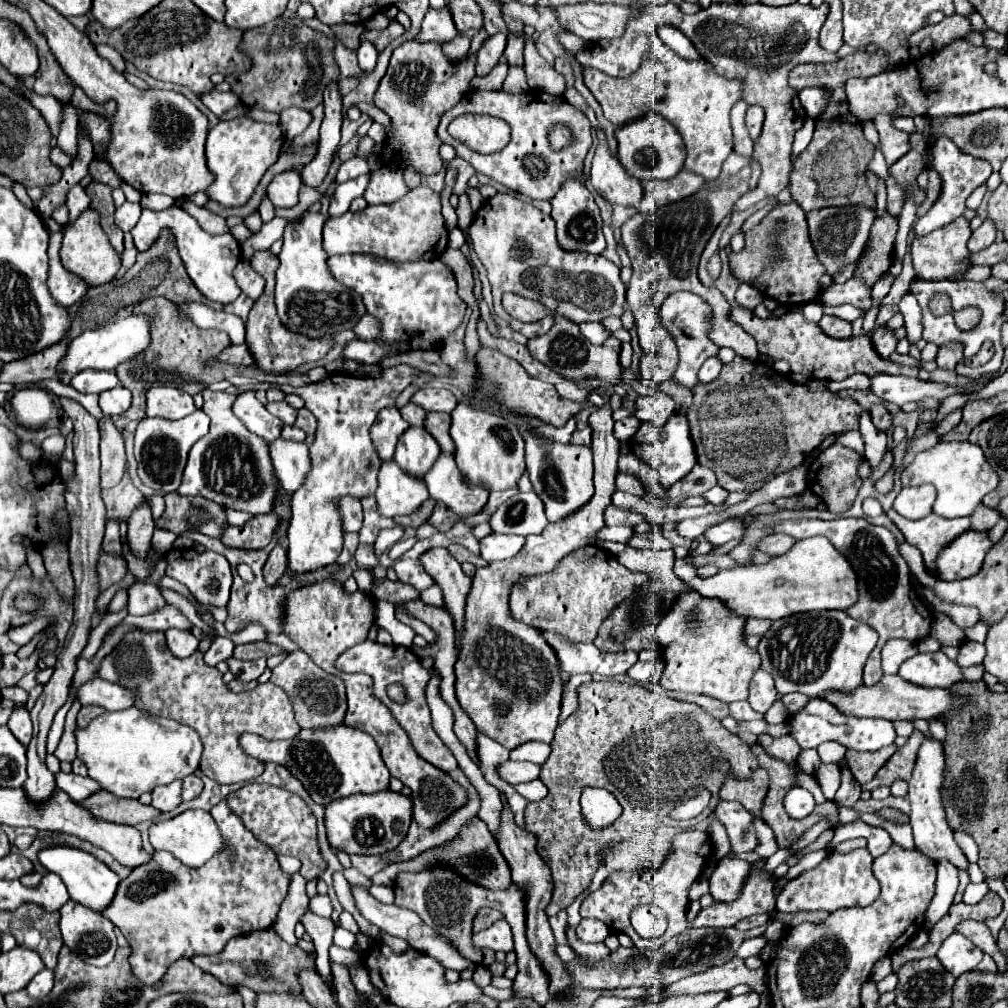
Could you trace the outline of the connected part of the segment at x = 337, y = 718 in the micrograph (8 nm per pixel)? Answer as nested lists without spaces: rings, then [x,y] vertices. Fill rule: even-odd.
[[[294,650],[290,652],[274,670],[270,678],[276,686],[280,686],[292,702],[296,722],[300,728],[326,728],[342,724],[344,712],[346,712],[346,694],[344,694],[344,682],[338,676],[332,676],[324,672],[320,666],[316,666],[308,654]]]

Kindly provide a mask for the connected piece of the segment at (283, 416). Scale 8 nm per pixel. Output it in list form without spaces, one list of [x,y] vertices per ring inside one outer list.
[[[282,400],[282,402],[268,402],[266,410],[270,414],[274,414],[276,418],[280,418],[288,426],[292,426],[296,422],[296,408],[292,408],[286,400]]]

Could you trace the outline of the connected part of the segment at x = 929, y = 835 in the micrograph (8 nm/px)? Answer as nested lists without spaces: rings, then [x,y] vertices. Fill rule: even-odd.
[[[924,738],[920,750],[918,750],[918,758],[914,764],[914,772],[910,778],[910,792],[908,792],[908,800],[910,800],[910,826],[914,830],[914,842],[916,848],[932,858],[934,862],[946,858],[950,860],[954,866],[958,868],[968,868],[968,860],[964,858],[962,850],[956,846],[952,830],[946,822],[946,814],[940,802],[940,786],[942,786],[942,778],[944,778],[944,744],[936,738]]]

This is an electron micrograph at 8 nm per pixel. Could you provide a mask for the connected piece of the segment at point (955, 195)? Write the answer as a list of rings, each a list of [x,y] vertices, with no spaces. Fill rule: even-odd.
[[[938,138],[936,146],[932,146],[932,152],[934,152],[934,160],[932,160],[932,166],[940,172],[942,176],[942,196],[938,198],[938,202],[926,212],[926,216],[918,218],[916,220],[916,226],[914,226],[914,236],[926,236],[934,230],[938,230],[940,226],[946,226],[950,224],[952,220],[956,220],[958,216],[962,216],[964,208],[966,208],[966,198],[980,186],[988,180],[988,176],[992,174],[992,166],[986,162],[986,160],[980,160],[980,158],[974,158],[970,154],[964,154],[960,152],[960,148],[950,142],[948,138]]]

